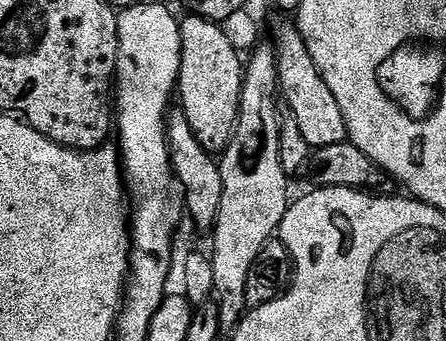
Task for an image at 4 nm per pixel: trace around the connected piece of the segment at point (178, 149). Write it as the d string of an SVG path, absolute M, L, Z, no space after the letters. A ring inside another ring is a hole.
M175 107L167 114L167 146L171 156L171 170L175 172L175 178L179 180L179 186L183 189L183 203L188 218L195 220L199 229L214 230L217 211L221 211L221 171L216 154L205 151L201 143L197 143L197 135L193 135L193 127L185 119L182 108Z

